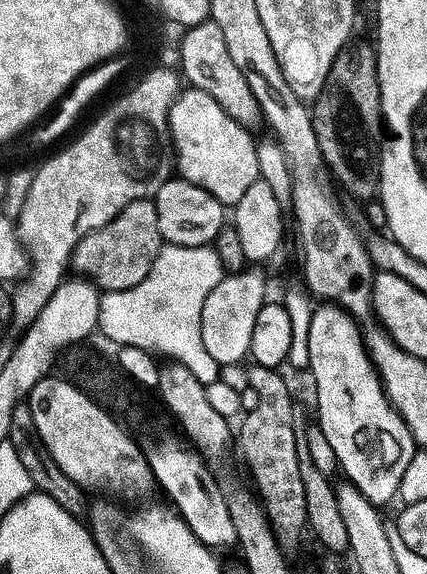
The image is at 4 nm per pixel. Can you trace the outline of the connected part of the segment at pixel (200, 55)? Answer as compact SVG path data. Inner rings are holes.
M213 20L200 25L192 25L181 40L180 62L181 73L186 84L192 89L200 89L209 94L222 109L227 110L234 121L244 127L251 127L256 120L260 120L259 104L241 71L237 71L237 63L229 59L229 46L225 44L225 35L221 27Z

